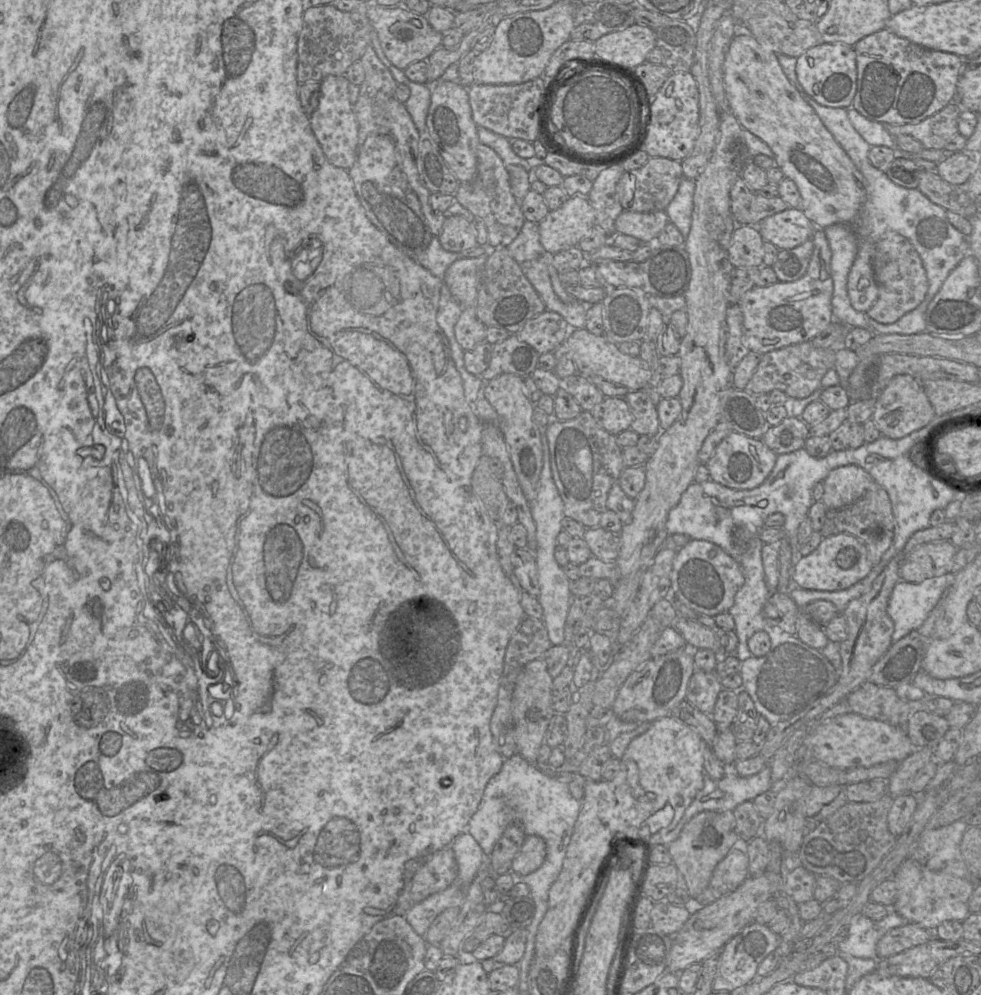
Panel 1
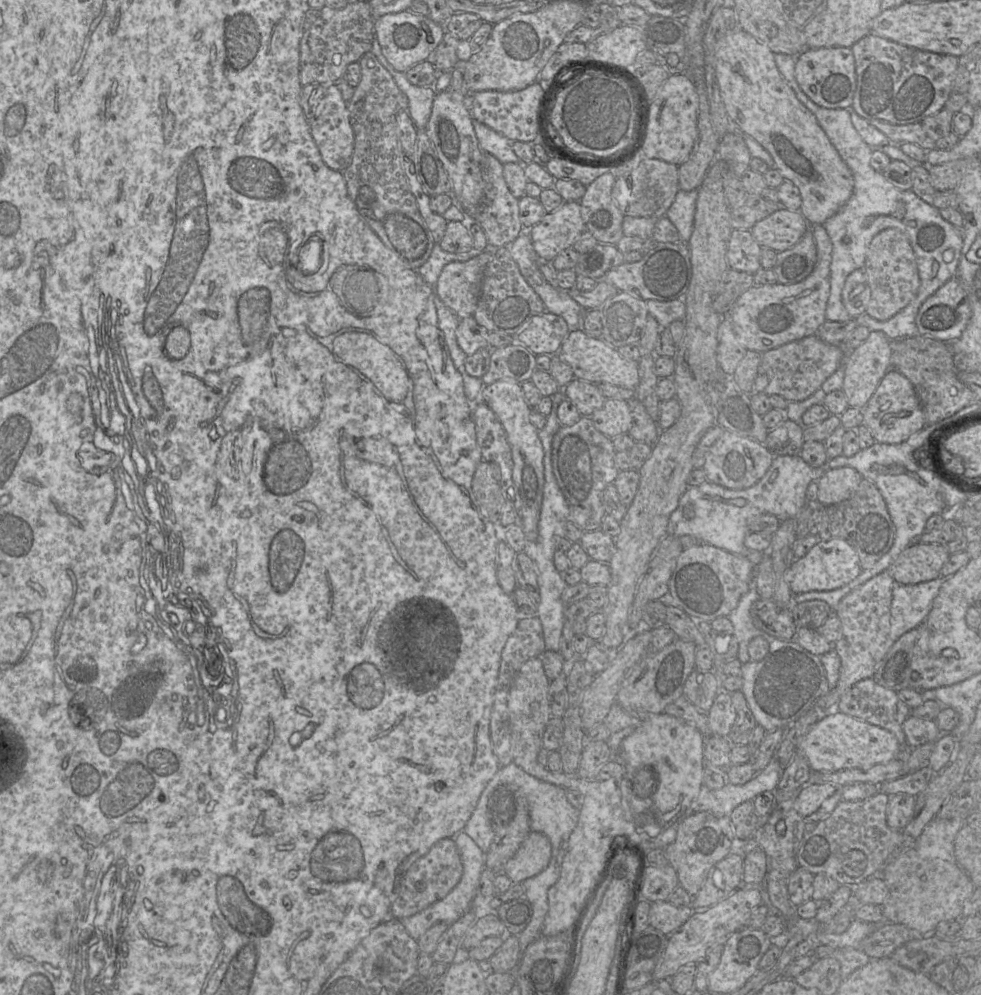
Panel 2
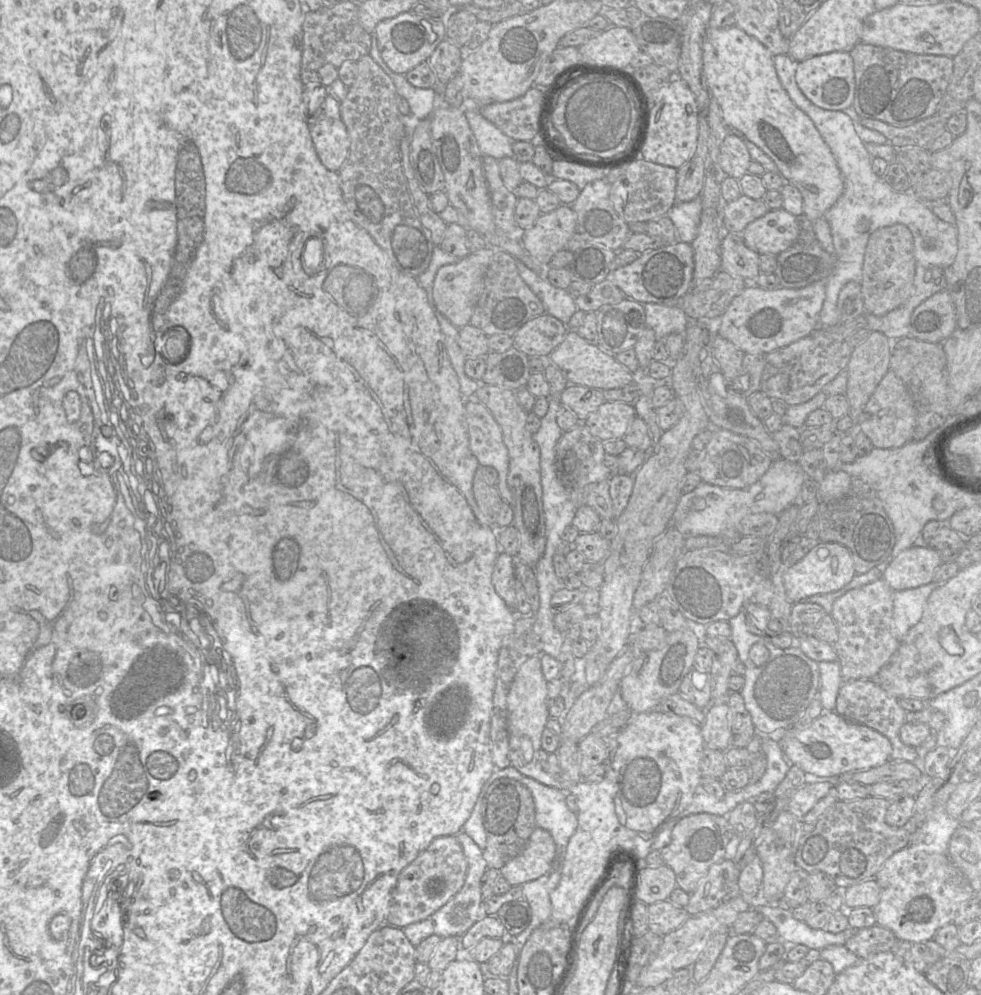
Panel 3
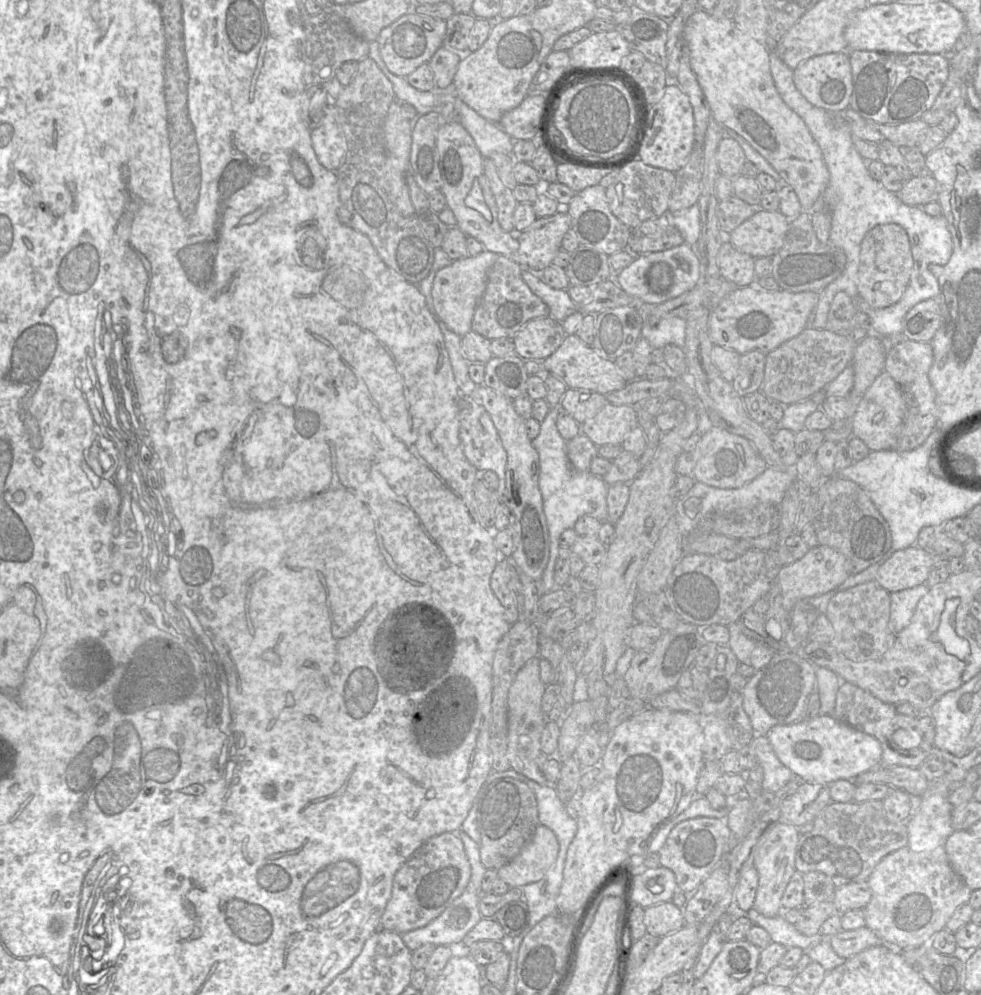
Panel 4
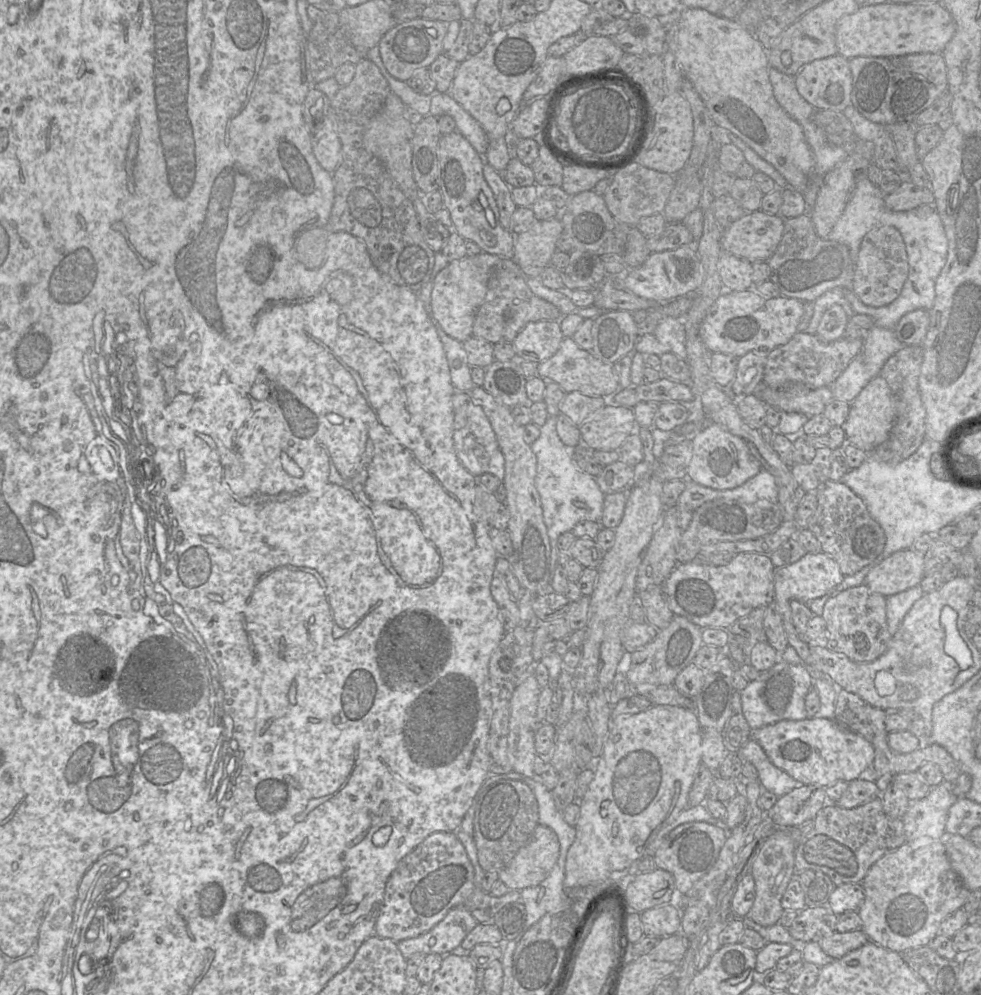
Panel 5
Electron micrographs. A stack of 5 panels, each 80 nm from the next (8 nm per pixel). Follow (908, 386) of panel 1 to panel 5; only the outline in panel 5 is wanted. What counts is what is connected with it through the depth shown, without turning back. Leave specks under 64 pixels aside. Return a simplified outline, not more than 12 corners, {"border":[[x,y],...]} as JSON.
{"border":[[879,374],[850,403],[847,443],[868,453],[896,419],[895,396]]}

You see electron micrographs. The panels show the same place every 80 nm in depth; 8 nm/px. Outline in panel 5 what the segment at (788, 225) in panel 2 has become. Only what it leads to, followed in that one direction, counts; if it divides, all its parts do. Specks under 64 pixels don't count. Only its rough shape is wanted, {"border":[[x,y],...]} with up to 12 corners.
{"border":[[761,209],[723,229],[722,252],[768,261],[785,219]]}

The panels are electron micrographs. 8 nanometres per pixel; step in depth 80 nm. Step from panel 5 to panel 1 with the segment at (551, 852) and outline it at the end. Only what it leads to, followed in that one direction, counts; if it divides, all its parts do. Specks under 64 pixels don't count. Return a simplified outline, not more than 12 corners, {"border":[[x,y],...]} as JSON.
{"border":[[526,836],[511,872],[525,876],[546,858],[543,838]]}

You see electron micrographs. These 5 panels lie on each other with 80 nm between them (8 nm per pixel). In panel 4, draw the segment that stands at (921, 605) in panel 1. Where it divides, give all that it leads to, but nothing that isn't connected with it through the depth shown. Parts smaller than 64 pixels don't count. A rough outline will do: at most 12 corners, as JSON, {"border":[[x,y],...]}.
{"border":[[926,584],[890,593],[890,627],[908,626]]}

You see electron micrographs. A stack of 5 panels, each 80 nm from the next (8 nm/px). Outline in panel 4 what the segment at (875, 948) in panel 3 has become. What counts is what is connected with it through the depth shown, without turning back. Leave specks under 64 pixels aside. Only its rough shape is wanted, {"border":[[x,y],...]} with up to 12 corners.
{"border":[[864,926],[829,937],[837,955],[847,959],[884,941]]}

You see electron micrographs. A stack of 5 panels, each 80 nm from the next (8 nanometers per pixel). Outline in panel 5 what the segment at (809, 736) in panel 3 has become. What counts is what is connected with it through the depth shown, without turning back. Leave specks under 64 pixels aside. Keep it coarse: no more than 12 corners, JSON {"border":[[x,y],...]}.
{"border":[[834,719],[752,731],[796,781],[831,787],[863,777],[875,751]]}

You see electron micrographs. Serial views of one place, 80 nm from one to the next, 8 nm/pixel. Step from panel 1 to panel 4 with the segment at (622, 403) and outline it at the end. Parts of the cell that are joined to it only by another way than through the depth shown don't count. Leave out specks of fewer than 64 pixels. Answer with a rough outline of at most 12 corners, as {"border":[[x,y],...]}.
{"border":[[608,402],[581,424],[597,446],[621,445],[636,425],[634,406]]}

